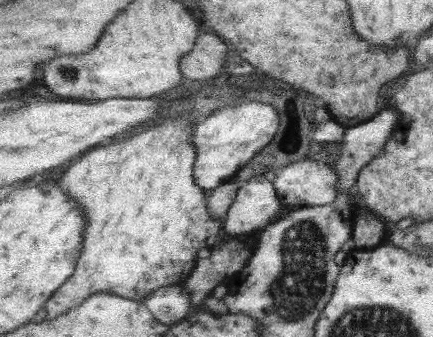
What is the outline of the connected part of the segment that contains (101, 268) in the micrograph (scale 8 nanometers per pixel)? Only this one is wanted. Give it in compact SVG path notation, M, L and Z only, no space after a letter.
M171 117L147 131L127 139L116 139L77 158L61 178L61 188L77 198L88 218L85 248L80 254L76 272L46 302L47 320L53 320L81 306L87 298L105 292L139 301L165 285L183 284L196 269L201 248L211 250L224 243L225 219L207 214L207 193L197 184L197 147L192 138L196 125L189 118Z

